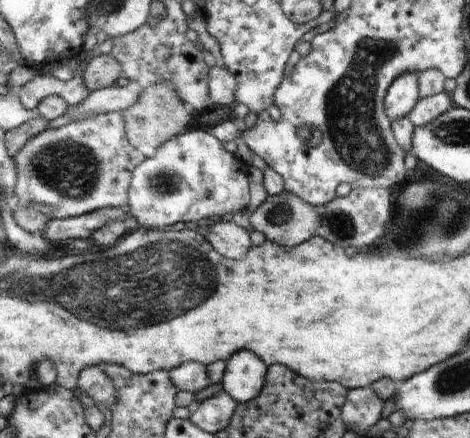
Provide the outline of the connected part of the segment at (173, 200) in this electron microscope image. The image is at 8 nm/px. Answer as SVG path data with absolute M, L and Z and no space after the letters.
M186 128L181 134L168 139L157 148L153 157L147 158L147 163L135 171L135 179L131 179L131 199L127 199L129 216L135 217L139 227L163 230L177 221L213 222L225 213L243 211L249 203L249 181L247 173L241 169L229 167L229 151L223 148L213 134L204 130Z

